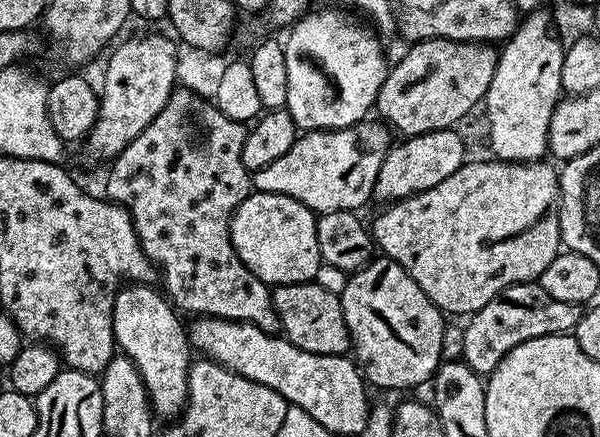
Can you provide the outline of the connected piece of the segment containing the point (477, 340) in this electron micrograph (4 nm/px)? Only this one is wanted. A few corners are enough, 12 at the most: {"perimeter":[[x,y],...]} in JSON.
{"perimeter":[[508,286],[463,327],[462,360],[489,374],[520,342],[573,333],[583,305]]}

